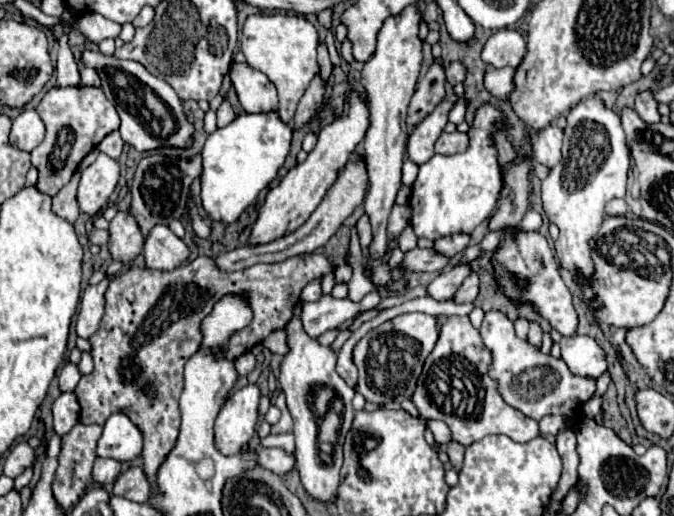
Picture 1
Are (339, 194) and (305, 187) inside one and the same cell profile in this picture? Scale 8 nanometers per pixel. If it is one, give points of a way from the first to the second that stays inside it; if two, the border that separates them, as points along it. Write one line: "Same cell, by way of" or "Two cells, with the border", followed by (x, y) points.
Two cells, with the border (253, 247), (270, 244), (298, 230), (323, 201), (329, 188), (334, 186), (339, 177), (339, 172), (353, 158)

